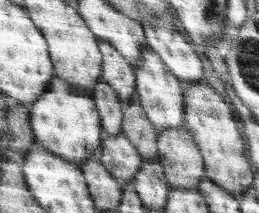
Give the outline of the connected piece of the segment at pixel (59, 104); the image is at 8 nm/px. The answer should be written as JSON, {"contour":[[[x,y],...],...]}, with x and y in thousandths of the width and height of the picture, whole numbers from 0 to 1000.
{"contour":[[[208,362],[193,404],[120,498],[124,592],[139,615],[147,681],[208,714],[220,732],[270,751],[317,793],[313,765],[347,732],[378,732],[386,671],[405,638],[367,469],[317,413],[297,413],[255,376]]]}

